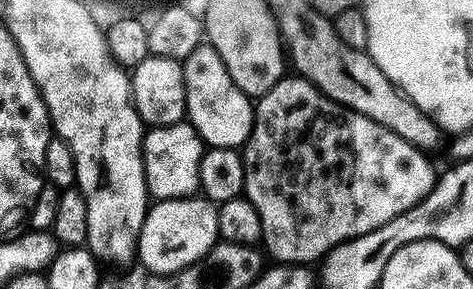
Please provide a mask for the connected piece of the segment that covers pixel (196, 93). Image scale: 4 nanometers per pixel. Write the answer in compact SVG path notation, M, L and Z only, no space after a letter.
M203 42L183 62L185 70L185 110L188 123L211 148L240 149L249 140L253 129L254 101L239 90L227 74L227 68L219 54L207 42Z

